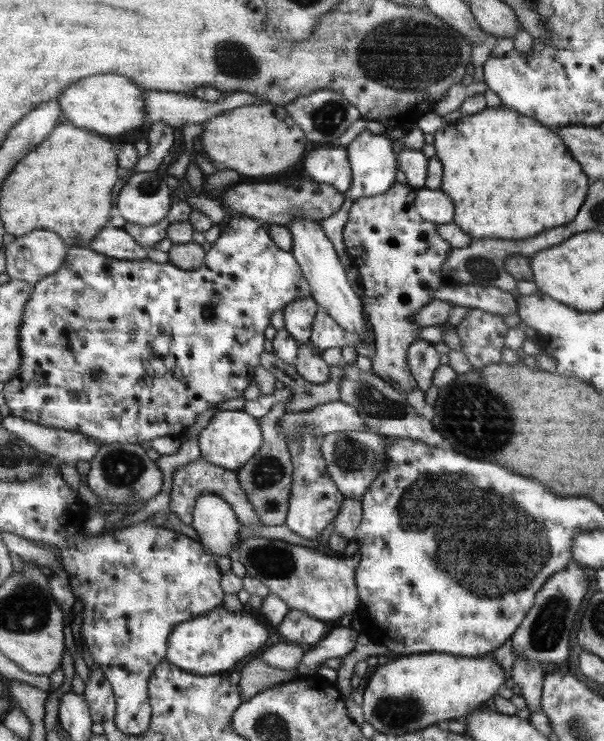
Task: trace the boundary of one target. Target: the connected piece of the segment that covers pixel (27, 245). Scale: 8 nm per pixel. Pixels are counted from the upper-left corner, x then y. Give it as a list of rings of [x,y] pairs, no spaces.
[[[34,230],[34,234],[16,237],[13,242],[4,246],[4,249],[6,274],[12,279],[24,279],[30,284],[35,284],[45,276],[56,273],[65,264],[66,244],[60,235],[48,230]]]

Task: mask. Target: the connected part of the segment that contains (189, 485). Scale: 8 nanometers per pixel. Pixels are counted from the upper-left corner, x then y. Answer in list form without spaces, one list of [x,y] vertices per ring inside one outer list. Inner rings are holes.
[[[202,457],[176,468],[174,479],[172,479],[170,511],[174,512],[184,524],[190,526],[193,522],[193,510],[195,509],[197,498],[203,494],[215,494],[220,495],[227,503],[230,503],[230,506],[237,513],[242,526],[264,525],[264,522],[258,520],[260,516],[256,516],[254,506],[250,504],[250,500],[248,500],[246,493],[242,490],[237,473],[237,471],[226,470],[216,466]]]

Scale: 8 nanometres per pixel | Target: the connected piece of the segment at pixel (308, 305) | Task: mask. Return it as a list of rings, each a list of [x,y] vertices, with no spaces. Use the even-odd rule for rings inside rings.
[[[300,298],[283,309],[285,329],[298,344],[310,343],[314,317],[318,310],[317,302],[312,298]]]

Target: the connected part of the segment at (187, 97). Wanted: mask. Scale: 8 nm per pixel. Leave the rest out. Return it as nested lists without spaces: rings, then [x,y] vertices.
[[[146,91],[146,122],[164,122],[180,129],[187,124],[202,124],[224,110],[234,110],[244,104],[260,104],[248,94],[226,94],[220,102],[206,102],[191,94]]]

